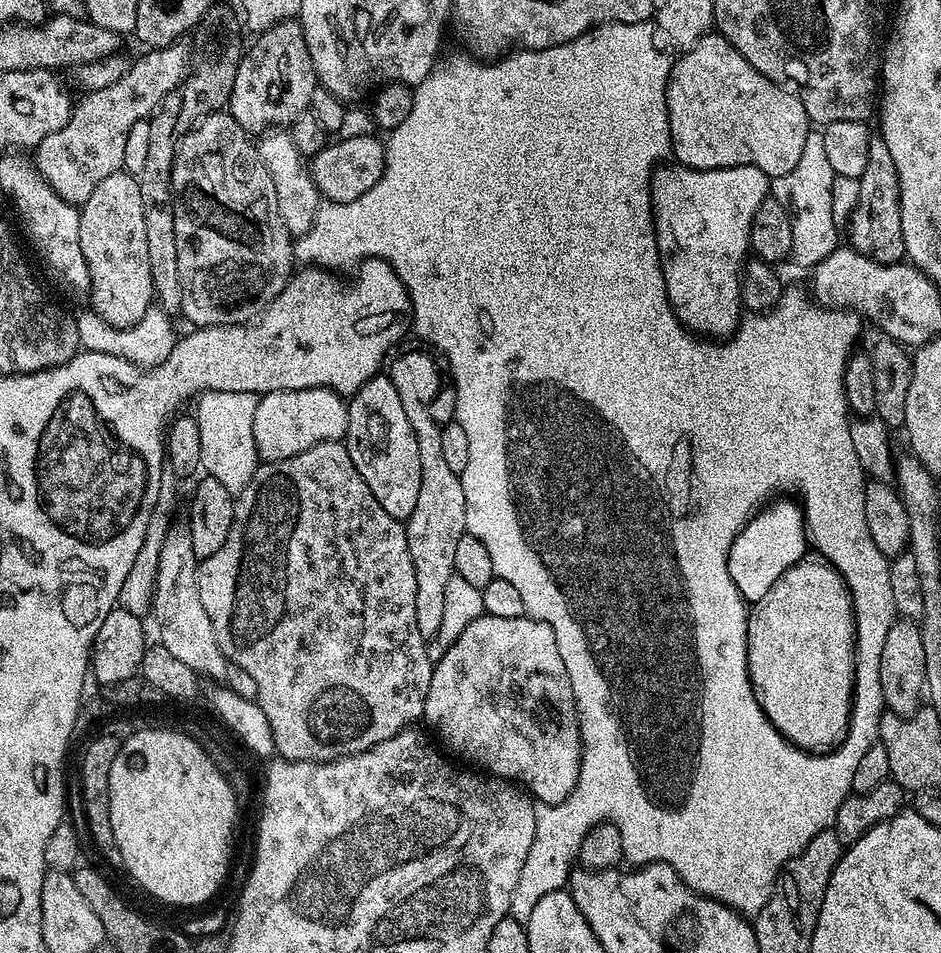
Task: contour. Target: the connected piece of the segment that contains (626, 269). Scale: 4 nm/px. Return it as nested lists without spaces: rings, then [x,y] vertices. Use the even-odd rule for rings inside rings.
[[[609,22],[609,23],[607,23],[607,24],[602,24],[602,25],[599,25],[599,26],[597,26],[597,27],[594,27],[594,28],[592,28],[592,29],[591,29],[591,30],[590,30],[590,31],[588,31],[588,32],[583,32],[583,33],[582,33],[582,35],[580,35],[580,36],[579,36],[579,37],[578,37],[578,38],[574,38],[574,39],[573,39],[573,40],[571,40],[571,41],[570,41],[570,42],[566,42],[566,43],[565,43],[565,44],[559,44],[559,45],[558,45],[558,46],[550,46],[550,47],[549,47],[549,48],[525,48],[525,49],[523,49],[523,50],[512,50],[512,51],[509,51],[509,52],[508,52],[508,53],[507,53],[507,54],[505,54],[505,55],[503,55],[503,56],[501,56],[501,57],[499,57],[499,58],[496,58],[496,59],[493,59],[493,60],[492,60],[492,61],[491,61],[491,62],[485,62],[485,61],[484,61],[484,60],[483,60],[483,59],[480,59],[480,58],[477,58],[477,57],[476,57],[476,56],[475,56],[475,55],[472,55],[472,54],[467,54],[467,55],[468,55],[468,56],[463,56],[463,54],[462,54],[462,53],[460,53],[460,52],[456,52],[456,53],[454,53],[454,54],[453,54],[453,56],[448,56],[448,57],[446,57],[446,56],[447,56],[447,55],[445,55],[445,56],[444,56],[444,57],[443,57],[443,58],[440,58],[440,59],[437,59],[437,62],[436,62],[436,67],[435,67],[435,68],[433,68],[433,70],[432,70],[432,72],[431,72],[431,74],[429,74],[429,75],[428,75],[428,76],[427,76],[427,77],[426,77],[426,78],[425,78],[425,80],[424,80],[424,81],[423,81],[423,82],[421,82],[421,84],[418,84],[418,85],[415,85],[415,88],[414,88],[414,99],[413,99],[413,101],[412,101],[412,109],[411,109],[411,110],[410,110],[410,114],[406,114],[406,122],[402,122],[402,123],[401,123],[401,124],[400,124],[400,125],[399,125],[399,126],[397,126],[397,128],[393,128],[393,129],[391,129],[391,132],[390,132],[390,135],[389,135],[389,136],[392,136],[392,137],[390,137],[390,138],[389,138],[389,137],[387,137],[387,140],[386,140],[386,147],[385,147],[385,149],[384,149],[384,173],[383,173],[383,174],[382,174],[382,178],[378,178],[378,182],[374,182],[374,186],[370,186],[370,190],[366,190],[366,194],[362,194],[362,198],[354,198],[354,202],[324,202],[324,203],[321,203],[321,205],[320,205],[320,209],[319,209],[319,210],[318,210],[318,214],[317,214],[317,215],[316,215],[316,221],[315,221],[315,222],[314,222],[314,226],[313,226],[313,227],[312,227],[312,229],[310,229],[310,231],[308,231],[308,233],[307,233],[307,234],[305,234],[305,236],[302,236],[302,237],[299,237],[299,239],[297,239],[297,240],[296,240],[296,241],[295,241],[295,244],[294,244],[294,256],[295,256],[295,259],[296,259],[296,260],[297,260],[297,261],[299,261],[299,263],[300,263],[300,260],[301,260],[301,262],[302,262],[302,263],[304,263],[304,264],[301,264],[301,265],[304,265],[304,266],[319,266],[319,267],[320,267],[320,268],[321,268],[321,269],[324,269],[324,270],[337,270],[337,269],[336,269],[336,268],[349,268],[349,270],[352,270],[352,269],[355,269],[355,268],[356,268],[356,267],[357,267],[357,265],[359,265],[359,264],[360,264],[360,263],[361,263],[361,262],[363,262],[363,261],[365,261],[365,260],[367,260],[367,259],[369,259],[369,258],[375,258],[375,259],[377,259],[377,260],[384,260],[384,261],[386,261],[386,262],[387,262],[387,264],[391,264],[391,266],[392,266],[392,268],[393,268],[393,270],[395,270],[395,271],[396,271],[396,273],[397,273],[397,274],[398,274],[398,278],[402,278],[402,282],[403,282],[403,283],[404,283],[404,285],[405,285],[405,286],[406,286],[406,290],[407,290],[407,291],[408,291],[408,293],[409,293],[409,294],[410,294],[410,302],[411,302],[411,303],[412,303],[412,328],[413,328],[413,329],[414,329],[414,332],[417,332],[417,334],[418,334],[418,335],[420,335],[420,336],[421,336],[421,338],[422,338],[422,339],[424,339],[424,340],[425,340],[425,342],[426,342],[426,343],[428,343],[428,344],[433,344],[433,346],[434,346],[434,347],[436,347],[436,348],[441,348],[441,350],[442,350],[442,351],[444,351],[444,352],[445,352],[445,354],[446,354],[446,355],[448,355],[448,368],[449,368],[449,370],[450,370],[450,371],[452,371],[452,380],[453,380],[453,381],[452,381],[452,380],[451,380],[451,383],[452,383],[452,384],[453,384],[453,385],[454,385],[454,387],[455,387],[455,389],[456,389],[456,397],[457,397],[457,398],[459,398],[459,400],[460,400],[460,406],[459,406],[459,409],[458,409],[458,411],[457,411],[457,413],[456,413],[456,418],[455,418],[455,423],[458,423],[458,424],[460,424],[460,425],[461,425],[461,426],[462,426],[462,430],[466,430],[466,434],[467,434],[467,435],[468,435],[468,438],[469,438],[469,441],[470,441],[470,458],[469,458],[469,459],[468,459],[468,460],[467,460],[467,461],[466,461],[466,470],[462,470],[462,471],[461,471],[461,472],[460,472],[460,473],[458,473],[458,475],[459,475],[459,477],[460,477],[460,481],[461,481],[461,482],[462,482],[462,494],[466,494],[466,532],[467,532],[467,535],[470,535],[470,536],[473,536],[473,537],[474,537],[474,538],[478,538],[478,542],[483,542],[483,544],[484,544],[484,545],[485,545],[485,546],[486,546],[486,551],[487,551],[487,552],[488,552],[488,553],[489,553],[489,554],[490,554],[490,562],[494,562],[494,570],[495,570],[495,571],[496,571],[496,574],[497,574],[497,577],[499,577],[499,579],[501,579],[501,580],[505,580],[505,581],[506,581],[506,582],[511,582],[511,584],[512,584],[512,585],[514,585],[514,587],[516,587],[516,589],[517,589],[517,590],[518,590],[518,594],[519,594],[519,595],[520,595],[520,596],[521,596],[521,597],[522,597],[522,606],[523,606],[523,607],[524,607],[524,611],[525,611],[525,613],[527,613],[527,615],[528,615],[528,616],[529,616],[529,617],[531,617],[531,619],[533,619],[533,620],[537,620],[537,621],[538,621],[538,622],[546,622],[546,626],[550,626],[550,627],[551,627],[551,628],[552,628],[552,629],[553,629],[553,630],[554,630],[554,638],[555,638],[555,639],[556,639],[556,641],[557,641],[557,642],[558,642],[558,654],[562,654],[562,662],[566,662],[566,674],[567,674],[567,675],[568,675],[568,677],[569,677],[569,678],[570,678],[570,690],[574,690],[574,702],[575,702],[575,703],[576,703],[576,717],[577,717],[577,718],[578,718],[578,719],[580,719],[580,741],[581,741],[581,742],[582,742],[582,758],[581,758],[581,759],[580,759],[580,773],[579,773],[579,774],[578,774],[578,782],[577,782],[577,783],[576,783],[576,785],[575,785],[575,786],[574,786],[574,790],[573,790],[573,791],[572,791],[572,793],[571,793],[571,794],[570,794],[570,795],[568,795],[568,796],[567,796],[567,797],[566,797],[566,798],[565,798],[565,799],[564,799],[564,800],[563,800],[563,802],[562,802],[562,803],[560,803],[560,804],[540,804],[540,805],[539,805],[539,807],[537,807],[537,810],[536,810],[536,829],[535,829],[535,830],[534,830],[534,842],[530,842],[530,854],[526,854],[526,862],[525,862],[525,863],[524,863],[524,865],[523,865],[523,866],[522,866],[522,874],[518,874],[518,886],[514,886],[514,894],[513,894],[513,895],[512,895],[512,911],[511,911],[511,913],[510,913],[510,914],[511,914],[511,916],[512,916],[512,917],[514,917],[514,919],[515,919],[515,920],[523,920],[523,921],[525,921],[525,922],[526,922],[526,921],[528,921],[528,919],[529,919],[529,918],[530,918],[530,914],[531,914],[531,913],[532,913],[532,911],[534,911],[534,906],[535,906],[535,904],[537,904],[537,903],[538,903],[538,902],[539,902],[539,900],[541,900],[541,899],[542,899],[542,898],[543,898],[543,896],[544,896],[544,895],[545,895],[545,894],[550,894],[550,893],[551,893],[551,892],[558,892],[558,891],[561,891],[561,889],[563,889],[563,888],[564,888],[564,887],[565,887],[565,885],[567,885],[567,882],[568,882],[568,878],[569,878],[569,876],[571,876],[571,875],[572,875],[572,873],[573,873],[573,871],[574,871],[574,865],[575,865],[575,864],[576,864],[576,863],[577,863],[577,859],[576,859],[576,855],[577,855],[577,854],[578,854],[578,850],[579,850],[579,849],[580,849],[580,847],[581,847],[581,846],[582,846],[582,838],[586,838],[586,834],[590,834],[590,830],[591,830],[591,829],[592,829],[592,828],[593,828],[593,827],[594,827],[594,826],[598,826],[598,825],[599,825],[599,824],[607,824],[607,823],[609,823],[609,824],[613,824],[613,825],[614,825],[614,826],[618,826],[618,834],[622,834],[622,850],[623,850],[623,851],[624,851],[624,860],[625,860],[625,861],[627,861],[627,863],[629,863],[629,862],[630,862],[630,863],[629,863],[629,865],[632,865],[632,866],[643,866],[643,865],[645,865],[645,864],[665,864],[665,865],[666,865],[666,866],[670,866],[670,867],[671,867],[671,868],[672,868],[672,869],[673,869],[673,870],[675,870],[675,872],[676,872],[676,873],[677,873],[677,874],[678,874],[678,878],[682,878],[682,882],[683,882],[683,883],[684,883],[684,885],[686,885],[686,886],[687,886],[687,887],[688,887],[688,888],[689,888],[689,889],[690,889],[690,890],[694,890],[694,891],[695,891],[695,892],[697,892],[697,894],[699,894],[699,896],[709,896],[709,898],[711,898],[711,899],[712,899],[712,900],[717,900],[717,901],[718,901],[718,902],[722,902],[722,903],[723,903],[723,904],[724,904],[724,905],[726,905],[726,907],[727,907],[727,908],[733,908],[733,910],[734,910],[734,911],[735,911],[735,912],[738,912],[738,913],[740,913],[740,915],[741,915],[741,916],[743,916],[743,917],[745,917],[745,918],[754,918],[754,917],[756,917],[756,916],[757,916],[757,915],[758,915],[758,914],[759,914],[759,912],[760,912],[760,911],[761,911],[761,910],[762,910],[762,906],[766,906],[766,902],[767,902],[767,901],[768,901],[768,899],[769,899],[769,898],[770,898],[770,894],[771,894],[771,893],[772,893],[772,887],[774,887],[774,886],[775,886],[775,884],[776,884],[776,877],[777,877],[777,876],[779,876],[779,874],[780,874],[780,869],[781,869],[781,868],[783,868],[783,867],[784,867],[784,864],[785,864],[785,863],[786,863],[786,861],[788,861],[788,860],[792,860],[792,859],[794,859],[794,857],[796,857],[796,855],[797,855],[797,854],[799,854],[799,852],[800,852],[800,851],[801,851],[801,850],[802,850],[802,849],[803,849],[803,848],[805,848],[805,846],[807,846],[807,845],[808,845],[808,843],[810,843],[810,841],[812,841],[812,839],[814,839],[814,837],[816,837],[816,835],[818,835],[818,834],[819,834],[819,833],[820,833],[820,832],[827,832],[827,831],[829,831],[829,829],[831,829],[831,828],[832,828],[832,827],[833,827],[833,825],[835,825],[835,823],[836,823],[836,815],[837,815],[837,814],[838,814],[838,806],[842,806],[842,802],[843,802],[843,801],[844,801],[844,800],[845,800],[845,799],[846,799],[846,797],[848,797],[848,795],[849,795],[849,794],[850,794],[850,793],[851,793],[851,792],[852,792],[852,783],[853,783],[853,782],[854,782],[854,770],[855,770],[855,769],[856,769],[856,767],[857,767],[857,766],[858,766],[858,762],[859,762],[859,761],[860,761],[860,759],[862,759],[862,754],[866,754],[866,750],[870,750],[870,746],[874,746],[874,745],[875,745],[875,744],[877,744],[877,743],[878,743],[878,737],[879,737],[879,734],[880,734],[880,715],[882,715],[882,714],[883,714],[883,713],[884,713],[884,711],[886,711],[886,707],[885,707],[885,704],[884,704],[884,700],[883,700],[883,694],[882,694],[882,685],[881,685],[881,679],[880,679],[880,677],[879,677],[879,671],[880,671],[880,669],[881,669],[881,657],[882,657],[882,646],[884,646],[884,645],[885,645],[885,639],[886,639],[886,634],[887,634],[887,633],[889,633],[889,631],[890,631],[890,628],[891,628],[891,626],[892,626],[892,624],[893,624],[893,623],[895,623],[895,621],[896,621],[896,620],[897,620],[897,619],[898,619],[898,613],[897,613],[897,610],[896,610],[896,607],[895,607],[895,606],[894,606],[894,593],[893,593],[893,592],[891,592],[891,591],[890,591],[890,570],[889,570],[889,569],[888,569],[888,565],[889,565],[889,563],[890,563],[890,560],[889,560],[889,557],[886,557],[886,556],[884,556],[884,555],[883,555],[883,554],[882,554],[882,550],[878,550],[878,546],[874,546],[874,538],[870,538],[870,529],[868,529],[868,528],[867,528],[867,527],[866,527],[866,498],[865,498],[865,497],[864,497],[864,485],[865,485],[865,483],[866,483],[866,477],[865,477],[865,474],[864,474],[864,471],[863,471],[863,470],[862,470],[862,466],[861,466],[861,465],[860,465],[860,463],[859,463],[859,462],[858,462],[858,453],[857,453],[857,452],[856,452],[856,451],[855,451],[855,450],[854,450],[854,442],[853,442],[853,440],[851,440],[851,438],[850,438],[850,413],[849,413],[849,410],[848,410],[848,403],[847,403],[847,402],[846,402],[846,394],[845,394],[845,393],[844,393],[844,371],[845,371],[845,370],[846,370],[846,362],[847,362],[847,361],[848,361],[848,358],[849,358],[849,356],[851,356],[851,355],[852,355],[852,353],[853,353],[853,351],[854,351],[854,349],[855,349],[855,348],[856,348],[856,347],[857,347],[857,344],[856,344],[856,339],[858,339],[858,338],[859,338],[859,336],[860,336],[860,324],[861,324],[861,325],[862,325],[862,317],[861,317],[861,316],[859,316],[859,314],[858,314],[858,313],[856,313],[856,312],[850,312],[850,311],[847,311],[847,310],[845,310],[845,309],[842,309],[842,308],[837,308],[837,307],[832,307],[832,308],[825,308],[825,307],[823,307],[823,306],[821,306],[821,305],[819,305],[819,304],[817,304],[817,303],[815,303],[815,302],[813,302],[813,301],[812,301],[812,300],[811,300],[811,299],[810,299],[810,296],[809,296],[809,293],[808,293],[808,292],[807,292],[807,291],[805,291],[805,289],[804,289],[804,292],[803,292],[803,290],[802,290],[802,289],[800,289],[800,288],[790,288],[790,286],[788,286],[788,287],[785,287],[785,288],[784,288],[784,289],[783,289],[783,292],[782,292],[782,294],[781,294],[781,296],[780,296],[780,300],[779,300],[779,301],[777,301],[777,303],[776,303],[776,304],[775,304],[775,305],[773,305],[773,307],[772,307],[772,308],[770,308],[770,309],[769,309],[769,310],[768,310],[768,311],[762,311],[762,312],[760,312],[760,313],[759,313],[759,314],[752,314],[752,315],[749,315],[749,316],[748,316],[748,317],[750,317],[750,318],[749,318],[749,320],[748,320],[748,329],[746,329],[746,330],[745,330],[745,332],[743,332],[743,330],[740,330],[740,331],[737,331],[737,332],[736,332],[736,333],[735,333],[735,336],[734,336],[734,338],[732,338],[732,339],[729,339],[729,340],[728,340],[728,341],[727,341],[727,342],[713,342],[713,341],[712,341],[712,340],[711,340],[711,339],[708,339],[708,338],[697,338],[697,337],[696,337],[696,336],[695,336],[695,335],[693,335],[693,333],[691,333],[691,332],[689,332],[689,331],[688,331],[688,329],[687,329],[687,328],[685,328],[685,327],[684,327],[684,325],[683,325],[683,324],[681,324],[681,322],[680,322],[680,320],[679,320],[679,318],[678,318],[678,317],[677,317],[677,316],[676,316],[676,311],[674,311],[674,310],[673,310],[673,308],[672,308],[672,307],[671,307],[671,306],[670,306],[670,302],[669,302],[669,301],[668,301],[668,295],[667,295],[667,294],[666,294],[666,282],[665,282],[665,281],[664,281],[664,275],[663,275],[663,274],[662,274],[662,270],[661,270],[661,269],[660,269],[660,251],[659,251],[659,250],[658,250],[658,246],[657,246],[657,245],[656,245],[656,225],[655,225],[655,223],[654,223],[654,221],[653,221],[653,219],[652,219],[652,185],[651,185],[651,182],[652,182],[652,174],[653,174],[653,171],[654,171],[654,169],[655,169],[655,168],[656,168],[656,167],[657,167],[657,165],[659,165],[659,164],[660,164],[660,163],[661,163],[661,162],[664,162],[664,161],[667,161],[667,160],[668,160],[668,159],[669,159],[669,156],[670,156],[670,153],[671,153],[671,150],[672,150],[672,135],[671,135],[671,134],[670,134],[670,122],[669,122],[669,121],[668,121],[668,107],[667,107],[667,106],[666,106],[666,86],[667,86],[667,85],[668,85],[668,75],[669,75],[669,74],[670,74],[670,70],[671,70],[671,69],[672,69],[672,65],[673,65],[673,63],[674,63],[674,60],[673,60],[673,57],[671,57],[671,58],[670,58],[670,57],[668,57],[668,56],[667,56],[667,54],[666,54],[666,53],[664,53],[664,52],[659,52],[659,50],[658,50],[658,49],[656,49],[656,40],[655,40],[655,39],[656,39],[656,40],[657,40],[657,37],[656,37],[656,36],[655,36],[655,35],[654,35],[654,28],[653,28],[653,25],[652,25],[652,24],[651,24],[651,23],[648,23],[648,22],[645,22],[645,23],[642,23],[642,24],[618,24],[618,23],[615,23],[615,22]],[[736,384],[752,384],[752,392],[754,392],[754,398],[752,398],[752,400],[750,400],[750,402],[748,402],[748,404],[746,404],[746,406],[744,406],[744,408],[742,408],[742,412],[740,412],[740,414],[738,414],[738,416],[736,416],[736,418],[734,418],[734,420],[732,420],[732,422],[730,422],[730,424],[728,424],[728,428],[726,428],[726,430],[724,430],[724,432],[722,432],[722,434],[720,434],[720,436],[716,436],[716,438],[714,438],[714,440],[712,440],[712,442],[708,442],[708,398],[728,398],[728,388],[736,388]],[[777,494],[795,494],[795,495],[796,495],[796,496],[797,496],[797,497],[798,497],[798,500],[799,500],[799,503],[800,503],[800,504],[801,504],[801,505],[802,505],[802,507],[803,507],[803,509],[804,509],[804,527],[805,527],[805,529],[806,529],[806,536],[807,536],[807,539],[808,539],[808,540],[809,540],[809,541],[810,541],[810,544],[811,544],[811,547],[812,547],[812,544],[813,544],[813,546],[814,546],[814,547],[816,547],[816,548],[813,548],[813,549],[815,549],[815,551],[816,551],[816,552],[817,552],[817,553],[819,553],[819,555],[821,555],[821,556],[823,556],[823,557],[824,557],[824,559],[825,559],[825,560],[829,560],[829,561],[830,561],[830,563],[831,563],[831,564],[832,564],[832,566],[833,566],[833,568],[837,568],[837,569],[838,569],[838,570],[839,570],[839,571],[840,571],[840,576],[841,576],[841,577],[842,577],[842,578],[843,578],[843,579],[844,579],[844,581],[845,581],[845,582],[846,582],[846,586],[847,586],[847,587],[848,587],[848,590],[849,590],[849,592],[851,592],[851,593],[852,593],[852,609],[853,609],[853,610],[855,610],[855,611],[856,611],[856,683],[855,683],[855,685],[854,685],[854,691],[853,691],[853,693],[852,693],[852,716],[851,716],[851,717],[850,717],[850,719],[848,719],[848,733],[847,733],[847,734],[846,734],[846,738],[845,738],[845,739],[844,739],[844,740],[843,740],[843,741],[842,741],[842,743],[841,743],[841,744],[840,744],[840,746],[839,746],[839,748],[837,748],[837,749],[836,749],[836,751],[835,751],[835,752],[827,752],[827,753],[826,753],[826,754],[825,754],[825,756],[814,756],[814,755],[811,755],[811,754],[809,754],[809,753],[806,753],[806,752],[802,752],[802,751],[800,751],[800,749],[799,749],[799,748],[795,748],[795,746],[793,746],[793,745],[792,745],[792,744],[789,744],[789,743],[788,743],[788,741],[787,741],[787,740],[785,740],[785,739],[784,739],[784,737],[783,737],[783,736],[781,736],[781,735],[780,735],[780,733],[779,733],[779,732],[777,732],[777,731],[776,731],[776,728],[775,728],[775,727],[774,727],[774,725],[772,725],[772,723],[770,723],[770,721],[768,721],[768,720],[767,720],[767,719],[766,719],[766,717],[765,717],[765,716],[764,716],[764,712],[763,712],[763,711],[762,711],[762,709],[760,709],[760,701],[759,701],[759,700],[757,700],[757,698],[756,698],[756,693],[755,693],[755,692],[753,692],[753,690],[752,690],[752,683],[750,683],[750,682],[749,682],[749,681],[748,681],[748,613],[749,613],[749,609],[748,609],[748,608],[747,608],[747,607],[746,607],[746,602],[745,602],[745,601],[744,601],[744,600],[743,600],[743,598],[741,598],[741,596],[740,596],[740,591],[739,591],[739,590],[737,590],[737,589],[736,589],[736,587],[735,587],[735,586],[734,586],[734,582],[733,582],[733,581],[732,581],[732,579],[731,579],[731,578],[730,578],[730,570],[729,570],[729,569],[728,569],[728,551],[729,551],[729,550],[730,550],[730,546],[731,546],[731,545],[732,545],[732,543],[733,543],[733,542],[734,542],[734,538],[735,538],[735,537],[736,537],[736,535],[738,535],[738,534],[739,534],[739,533],[740,533],[740,531],[741,531],[741,530],[742,530],[742,529],[743,529],[743,528],[744,528],[744,527],[746,527],[746,525],[748,525],[748,521],[749,521],[749,520],[751,520],[751,519],[752,519],[752,517],[753,517],[753,516],[755,516],[755,515],[756,515],[756,513],[757,513],[757,511],[758,511],[758,509],[759,509],[759,508],[760,508],[760,507],[761,507],[761,506],[763,506],[763,505],[765,505],[765,504],[767,504],[767,503],[769,503],[769,501],[771,501],[771,500],[772,500],[772,499],[773,499],[773,497],[775,497],[775,496],[776,496],[776,495],[777,495]]]

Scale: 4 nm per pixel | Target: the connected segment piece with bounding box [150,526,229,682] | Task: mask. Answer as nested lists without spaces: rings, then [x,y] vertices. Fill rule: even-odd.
[[[169,527],[158,555],[156,585],[153,586],[151,615],[156,615],[156,624],[160,627],[159,643],[174,654],[174,658],[186,662],[190,670],[201,677],[209,676],[212,682],[223,681],[229,661],[224,659],[218,646],[218,638],[214,634],[214,626],[210,622],[210,614],[206,614],[206,606],[202,606],[202,598],[198,594],[196,581],[197,558],[190,546],[190,534],[187,527]]]

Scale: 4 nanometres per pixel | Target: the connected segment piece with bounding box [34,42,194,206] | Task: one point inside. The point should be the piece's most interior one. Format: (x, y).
(92, 145)

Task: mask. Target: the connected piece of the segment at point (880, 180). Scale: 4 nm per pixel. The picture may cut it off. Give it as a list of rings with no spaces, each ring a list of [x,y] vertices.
[[[879,134],[870,138],[866,154],[866,170],[860,175],[857,206],[846,221],[847,243],[856,252],[869,256],[883,264],[898,264],[905,259],[902,238],[902,218],[900,217],[900,183],[898,170],[894,170],[894,158],[886,142]]]

